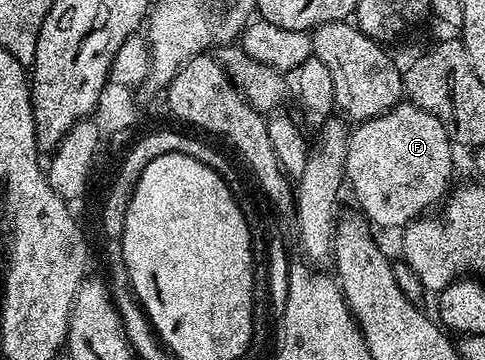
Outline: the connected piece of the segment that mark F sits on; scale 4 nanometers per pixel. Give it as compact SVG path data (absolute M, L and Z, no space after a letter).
M411 102L395 104L390 111L380 116L359 121L348 133L344 167L347 187L352 187L352 196L356 199L355 207L377 229L400 230L410 221L419 220L429 210L435 209L432 207L436 203L437 207L445 199L453 183L452 148L454 149L454 141L440 119Z

